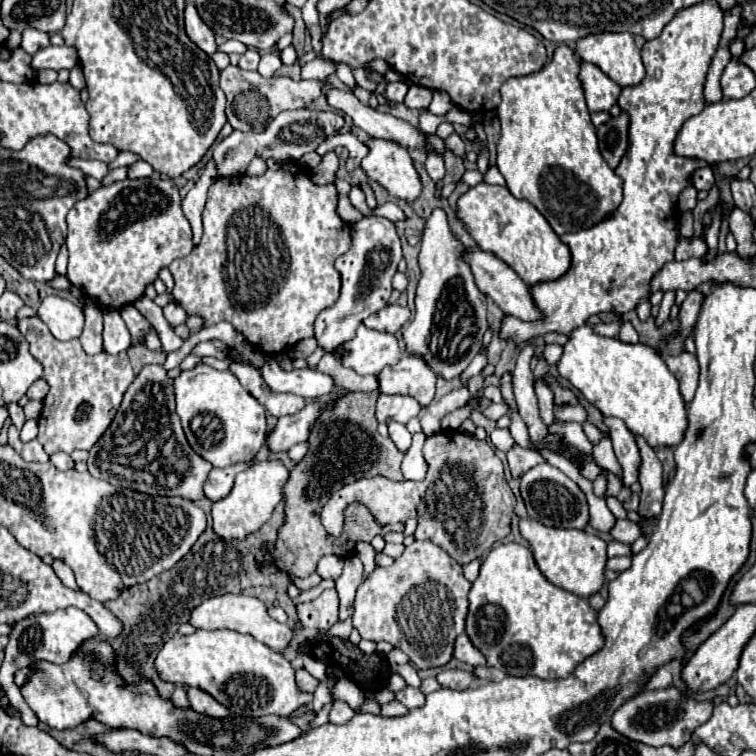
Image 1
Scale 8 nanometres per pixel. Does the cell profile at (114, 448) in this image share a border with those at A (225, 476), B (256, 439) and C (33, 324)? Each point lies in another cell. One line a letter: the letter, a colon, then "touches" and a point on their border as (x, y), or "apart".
A: touches (205, 481)
B: touches (183, 429)
C: touches (115, 414)

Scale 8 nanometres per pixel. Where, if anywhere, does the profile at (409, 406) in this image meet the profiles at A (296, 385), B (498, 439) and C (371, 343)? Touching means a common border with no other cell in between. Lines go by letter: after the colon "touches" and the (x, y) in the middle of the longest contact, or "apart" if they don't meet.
A: apart
B: apart
C: apart

